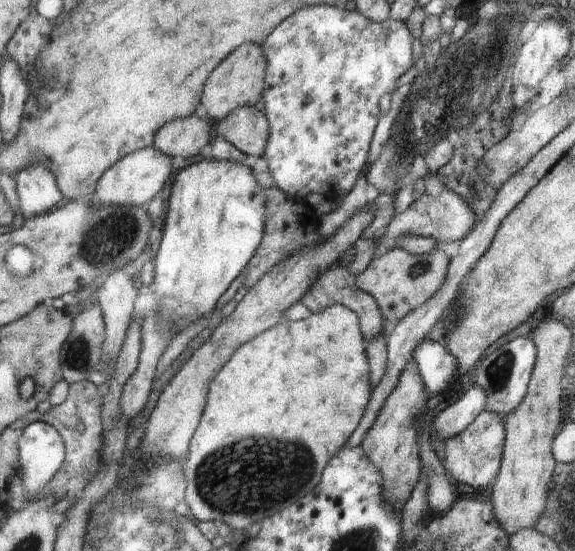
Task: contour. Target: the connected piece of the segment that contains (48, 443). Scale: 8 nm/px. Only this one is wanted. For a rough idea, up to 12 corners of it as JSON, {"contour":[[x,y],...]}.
{"contour":[[45,422],[24,429],[22,477],[28,498],[64,463],[61,433]]}

